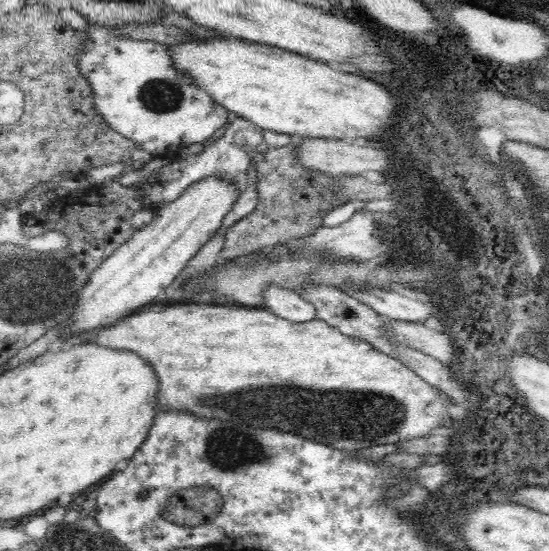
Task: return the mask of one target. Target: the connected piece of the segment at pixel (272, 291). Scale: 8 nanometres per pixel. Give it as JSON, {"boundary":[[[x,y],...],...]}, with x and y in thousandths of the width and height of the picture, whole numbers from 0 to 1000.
{"boundary":[[[495,515],[486,517],[474,534],[477,559],[494,564],[501,574],[543,586],[577,577],[576,555],[534,534],[530,525]]]}

